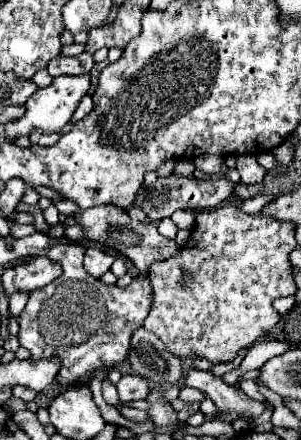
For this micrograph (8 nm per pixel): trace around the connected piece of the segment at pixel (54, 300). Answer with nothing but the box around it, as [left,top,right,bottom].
[19,242,153,386]

